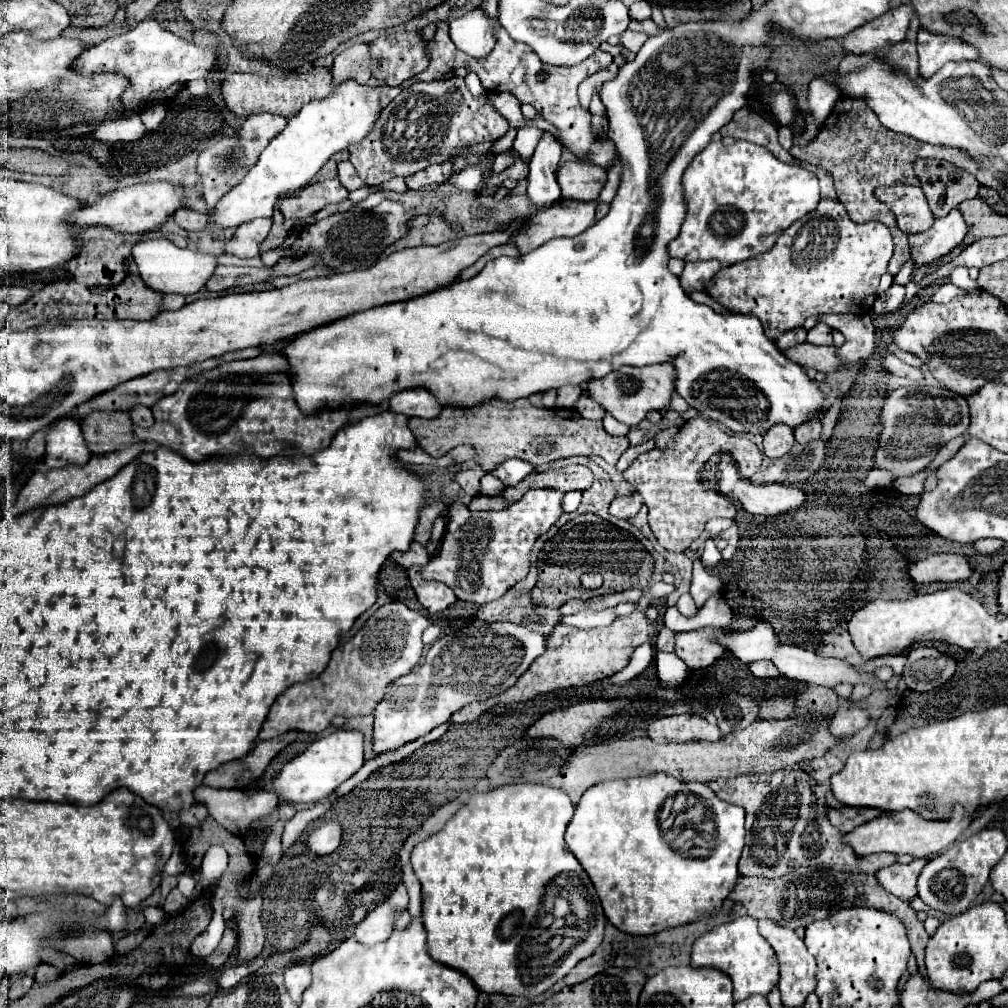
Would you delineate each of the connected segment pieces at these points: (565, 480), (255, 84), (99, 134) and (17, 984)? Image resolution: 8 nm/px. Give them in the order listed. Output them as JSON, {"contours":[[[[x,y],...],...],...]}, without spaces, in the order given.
{"contours":[[[[570,464],[560,470],[548,470],[548,472],[532,472],[528,474],[518,486],[506,488],[502,492],[502,498],[506,502],[516,502],[524,496],[526,490],[530,488],[558,488],[562,492],[570,490],[586,490],[592,484],[592,472],[586,466],[580,464]]],[[[326,68],[296,72],[296,74],[288,74],[288,76],[262,76],[262,74],[234,72],[234,74],[230,74],[230,78],[226,78],[222,82],[224,102],[236,116],[270,112],[270,114],[282,114],[282,116],[290,118],[302,108],[302,104],[310,102],[312,98],[324,98],[330,92],[332,92],[332,74]]],[[[140,114],[112,120],[112,122],[102,122],[94,130],[94,138],[102,142],[126,142],[126,140],[140,140],[146,134],[146,126],[140,120]]],[[[24,974],[24,976],[20,976],[20,978],[16,978],[14,982],[12,982],[12,986],[10,986],[10,992],[8,992],[8,1000],[10,1002],[14,1002],[14,1000],[20,1000],[28,990],[30,990],[30,986],[34,984],[34,978],[30,976],[30,974]]]]}

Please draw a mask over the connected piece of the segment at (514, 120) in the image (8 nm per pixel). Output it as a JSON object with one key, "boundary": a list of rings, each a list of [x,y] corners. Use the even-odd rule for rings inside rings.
{"boundary":[[[498,92],[498,94],[492,94],[490,100],[492,100],[494,108],[496,108],[512,126],[520,128],[520,126],[526,122],[526,118],[524,118],[522,112],[520,112],[520,102],[518,102],[518,98],[514,98],[512,94],[502,94],[502,92]]]}

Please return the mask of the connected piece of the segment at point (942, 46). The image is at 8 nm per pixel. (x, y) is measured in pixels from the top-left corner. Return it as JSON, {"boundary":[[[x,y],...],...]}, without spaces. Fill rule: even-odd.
{"boundary":[[[918,30],[918,56],[920,56],[920,76],[930,78],[940,66],[944,66],[950,60],[978,60],[978,48],[970,46],[966,42],[960,42],[960,38],[948,36],[948,34],[934,34],[928,30]]]}

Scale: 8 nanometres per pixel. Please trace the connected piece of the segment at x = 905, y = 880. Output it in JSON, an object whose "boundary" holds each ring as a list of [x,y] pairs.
{"boundary":[[[916,858],[910,864],[892,864],[888,868],[884,866],[882,870],[876,872],[876,878],[894,896],[910,900],[916,896],[916,878],[926,864],[928,858]]]}

